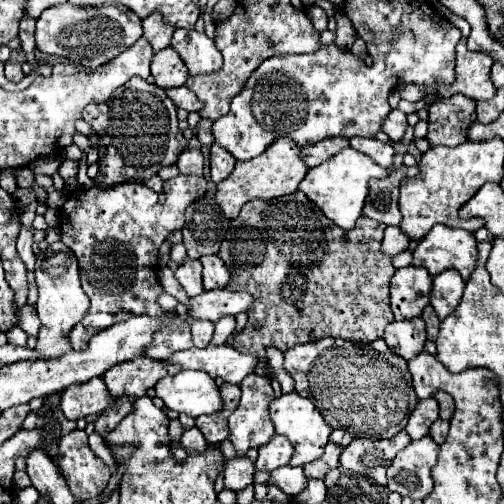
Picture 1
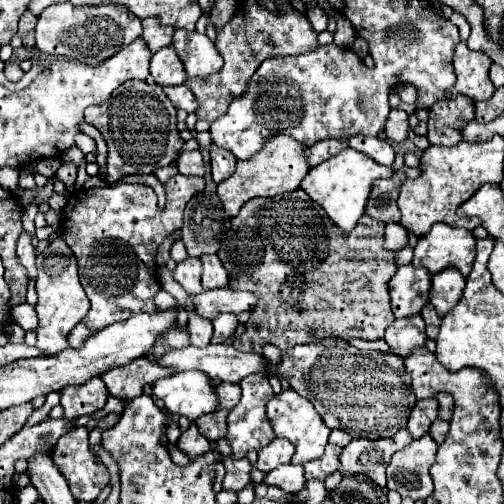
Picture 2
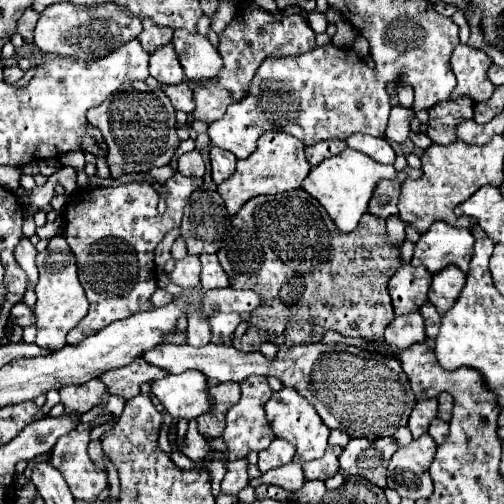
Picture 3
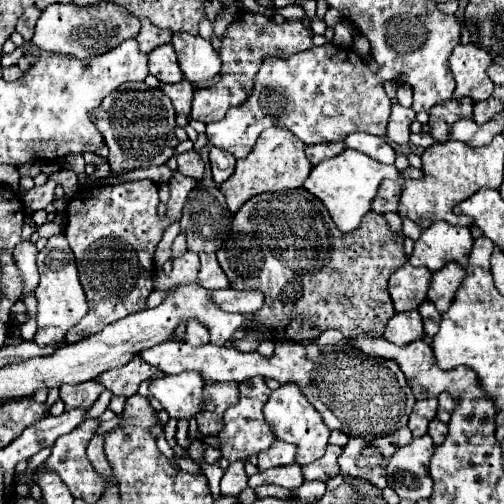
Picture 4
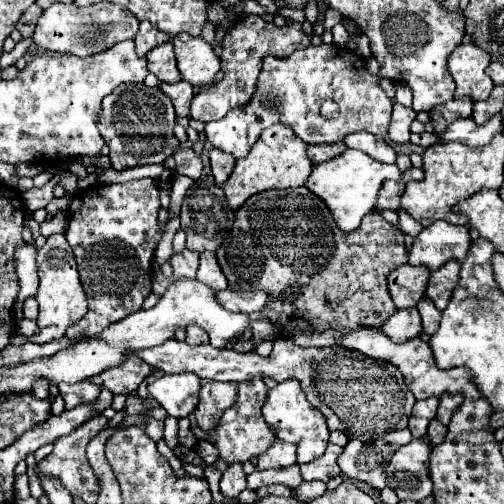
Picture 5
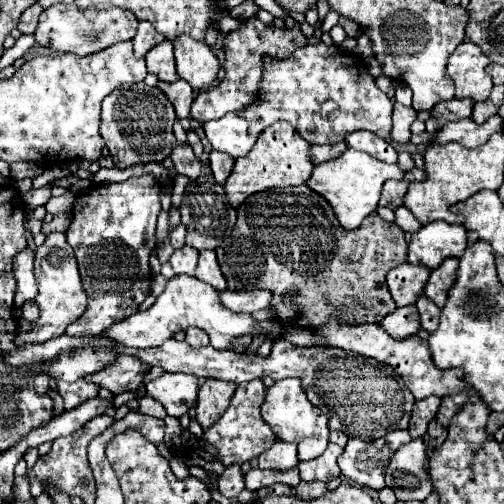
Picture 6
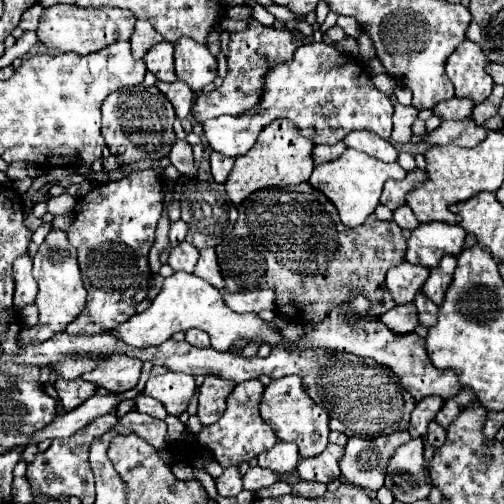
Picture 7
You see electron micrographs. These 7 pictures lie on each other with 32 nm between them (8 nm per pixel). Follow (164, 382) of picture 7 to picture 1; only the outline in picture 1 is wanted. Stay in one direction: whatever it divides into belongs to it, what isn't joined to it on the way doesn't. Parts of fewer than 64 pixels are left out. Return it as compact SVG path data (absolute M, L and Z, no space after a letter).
M178 372L176 376L162 378L154 390L168 410L188 414L192 418L212 414L222 408L218 386L206 372Z

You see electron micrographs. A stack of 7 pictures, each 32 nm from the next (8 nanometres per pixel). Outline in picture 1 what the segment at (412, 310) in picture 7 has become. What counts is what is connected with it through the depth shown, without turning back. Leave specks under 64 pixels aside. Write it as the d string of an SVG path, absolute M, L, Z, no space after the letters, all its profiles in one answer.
M412 318L412 320L398 320L388 324L384 332L384 340L390 346L392 352L398 356L410 360L424 348L426 342L426 330L424 330L424 320L422 318Z

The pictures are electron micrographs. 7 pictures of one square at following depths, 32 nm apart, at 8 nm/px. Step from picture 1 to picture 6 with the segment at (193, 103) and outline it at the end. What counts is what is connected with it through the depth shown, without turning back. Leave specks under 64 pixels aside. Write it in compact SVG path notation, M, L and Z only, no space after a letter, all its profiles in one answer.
M178 80L178 82L172 82L172 84L158 82L158 88L174 104L174 110L176 110L178 118L188 118L190 116L190 106L192 106L194 94L192 94L192 88L190 88L188 82L184 82L184 80Z

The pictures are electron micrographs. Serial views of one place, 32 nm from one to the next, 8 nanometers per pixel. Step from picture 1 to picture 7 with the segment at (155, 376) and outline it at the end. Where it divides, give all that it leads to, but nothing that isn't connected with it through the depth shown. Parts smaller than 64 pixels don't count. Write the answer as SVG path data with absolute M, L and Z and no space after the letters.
M112 354L96 360L96 368L92 372L86 372L82 378L110 392L126 392L138 384L140 368L142 362L136 358Z

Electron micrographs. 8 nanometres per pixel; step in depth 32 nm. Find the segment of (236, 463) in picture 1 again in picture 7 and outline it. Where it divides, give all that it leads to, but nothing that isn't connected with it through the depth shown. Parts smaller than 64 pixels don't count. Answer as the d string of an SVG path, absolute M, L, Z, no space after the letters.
M236 466L226 468L220 478L216 478L216 488L220 496L238 496L242 492L242 476Z

